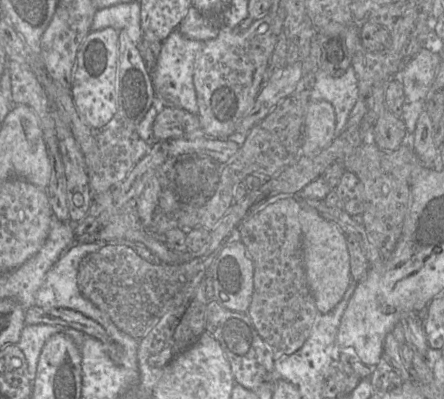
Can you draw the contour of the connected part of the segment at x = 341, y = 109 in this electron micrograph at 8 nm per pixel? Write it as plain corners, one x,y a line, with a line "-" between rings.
352,65
340,77
333,77
322,69
317,72
310,93
310,102
327,101
333,106
336,137
343,132
358,98
358,80

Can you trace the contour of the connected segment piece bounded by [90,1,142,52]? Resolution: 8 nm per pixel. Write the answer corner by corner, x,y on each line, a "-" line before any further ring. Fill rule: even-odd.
140,1
116,4
97,10
90,31
98,31
108,27
116,31
126,31
140,52
142,42

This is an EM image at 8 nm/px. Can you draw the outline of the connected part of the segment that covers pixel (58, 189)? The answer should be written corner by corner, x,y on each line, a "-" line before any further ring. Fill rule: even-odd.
57,142
57,147
48,148
48,158
50,162
50,179
46,187
46,193
49,199
49,204
52,210
52,214
54,218
57,218
60,221
68,221
69,213
68,213
67,199
66,199
64,166
60,157
58,142

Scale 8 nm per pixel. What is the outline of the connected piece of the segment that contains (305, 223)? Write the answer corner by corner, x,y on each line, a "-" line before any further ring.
302,207
300,224
304,238
304,269
308,286
320,314
330,312
342,299
352,278
346,235
334,222
325,219
312,207

